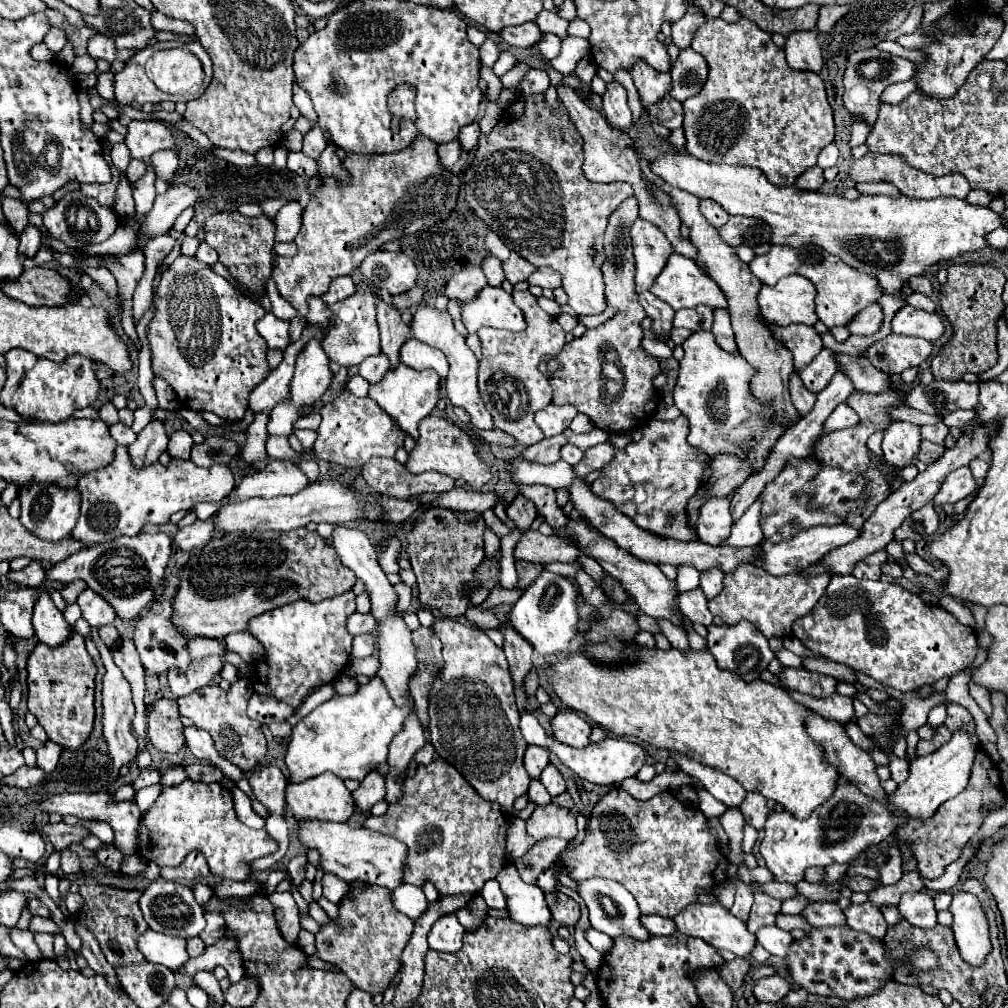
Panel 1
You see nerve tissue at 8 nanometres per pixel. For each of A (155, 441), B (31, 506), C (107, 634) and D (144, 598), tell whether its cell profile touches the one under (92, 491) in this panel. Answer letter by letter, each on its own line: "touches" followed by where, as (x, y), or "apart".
A: touches (133, 464)
B: touches (79, 511)
C: apart
D: touches (114, 539)

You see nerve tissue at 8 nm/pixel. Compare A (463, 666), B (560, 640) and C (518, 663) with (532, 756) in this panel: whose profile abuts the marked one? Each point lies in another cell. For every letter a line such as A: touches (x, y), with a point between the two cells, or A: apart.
A: touches (524, 765)
B: apart
C: apart

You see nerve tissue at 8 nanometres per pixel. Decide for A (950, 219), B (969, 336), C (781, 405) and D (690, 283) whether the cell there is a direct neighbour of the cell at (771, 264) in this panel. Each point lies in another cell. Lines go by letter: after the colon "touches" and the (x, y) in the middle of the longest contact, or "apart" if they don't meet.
A: touches (837, 257)
B: apart
C: touches (755, 275)
D: apart

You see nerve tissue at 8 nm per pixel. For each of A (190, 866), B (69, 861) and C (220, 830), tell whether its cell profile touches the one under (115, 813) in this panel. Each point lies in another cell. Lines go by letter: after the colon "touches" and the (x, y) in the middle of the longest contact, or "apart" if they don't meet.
A: apart
B: apart
C: touches (136, 832)

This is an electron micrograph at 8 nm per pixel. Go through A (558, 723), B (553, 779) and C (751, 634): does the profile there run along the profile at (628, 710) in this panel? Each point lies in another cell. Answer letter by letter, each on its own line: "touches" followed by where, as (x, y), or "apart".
A: touches (575, 711)
B: apart
C: touches (717, 664)

